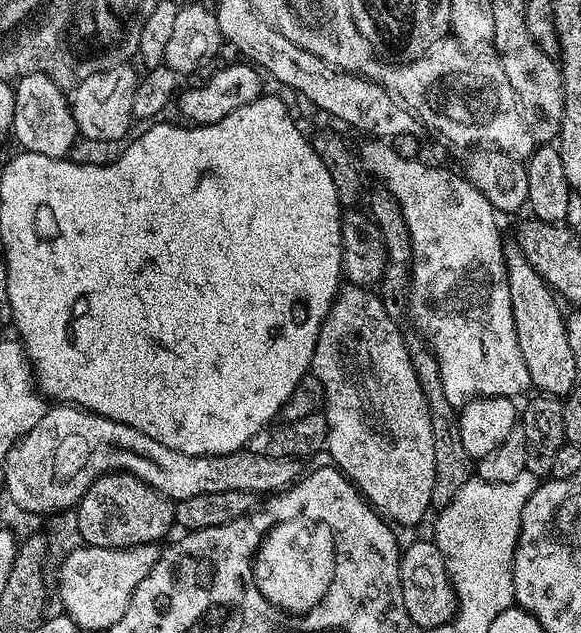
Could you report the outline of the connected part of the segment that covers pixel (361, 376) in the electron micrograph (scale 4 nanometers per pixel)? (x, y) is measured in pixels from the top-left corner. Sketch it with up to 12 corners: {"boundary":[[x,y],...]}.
{"boundary":[[338,293],[311,374],[332,465],[390,523],[431,510],[435,439],[382,295]]}

